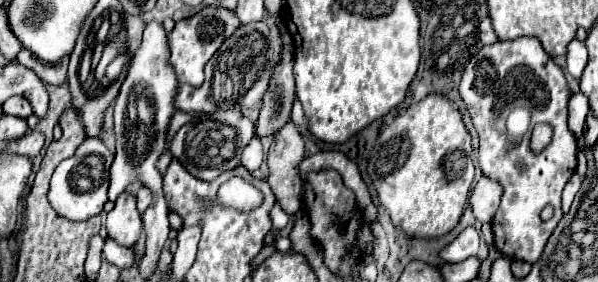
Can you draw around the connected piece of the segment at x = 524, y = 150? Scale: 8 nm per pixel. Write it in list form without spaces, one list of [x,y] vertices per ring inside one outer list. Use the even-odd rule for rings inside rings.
[[[533,36],[497,42],[483,46],[463,70],[459,84],[461,98],[471,114],[473,126],[479,134],[479,166],[485,176],[497,180],[503,186],[501,206],[493,218],[495,248],[511,260],[537,262],[543,248],[559,224],[561,192],[577,166],[577,138],[567,128],[567,102],[571,90],[563,76],[563,70],[545,54],[541,42]],[[525,106],[531,112],[531,124],[549,124],[553,136],[547,148],[541,152],[531,150],[531,130],[517,142],[509,142],[505,128],[511,108]],[[545,206],[553,206],[555,214],[549,222],[541,222],[539,214]]]

